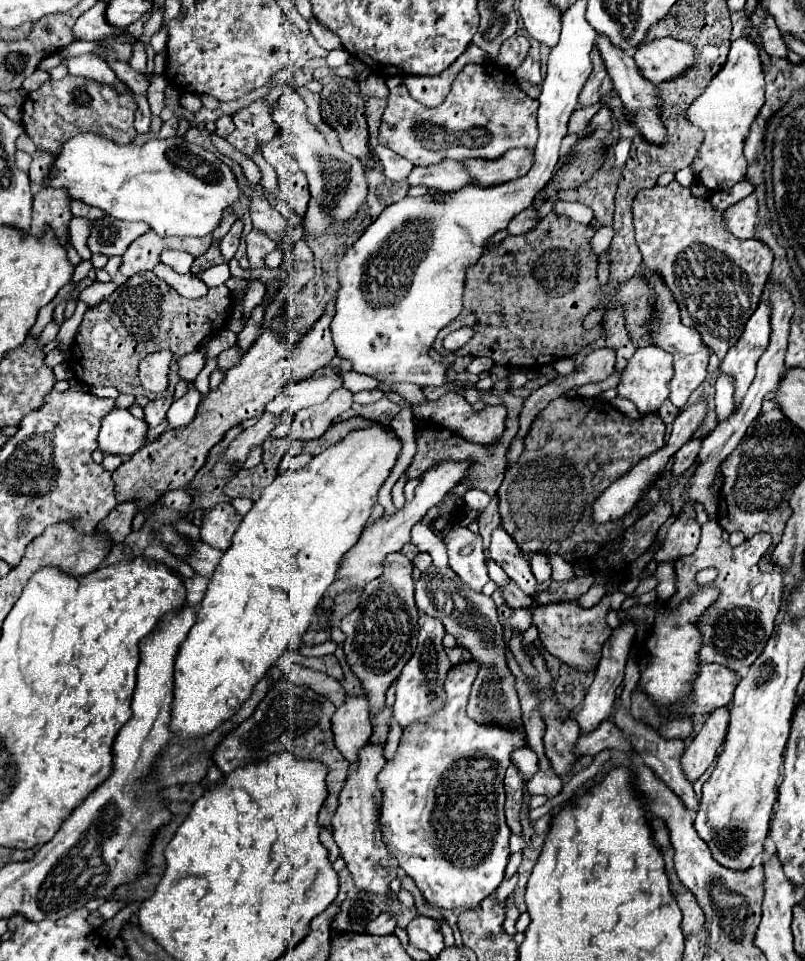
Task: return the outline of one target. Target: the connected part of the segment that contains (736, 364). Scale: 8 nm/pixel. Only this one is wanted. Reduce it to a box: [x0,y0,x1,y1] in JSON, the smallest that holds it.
[720,303,770,407]

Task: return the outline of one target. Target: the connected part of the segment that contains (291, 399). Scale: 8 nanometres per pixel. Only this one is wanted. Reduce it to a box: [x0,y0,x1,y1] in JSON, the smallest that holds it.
[268,369,342,415]

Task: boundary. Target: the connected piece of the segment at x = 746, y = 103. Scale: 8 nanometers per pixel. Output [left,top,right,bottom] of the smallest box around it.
[686,39,764,191]

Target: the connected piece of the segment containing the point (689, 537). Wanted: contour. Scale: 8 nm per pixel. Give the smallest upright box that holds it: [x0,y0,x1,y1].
[654,501,700,561]

